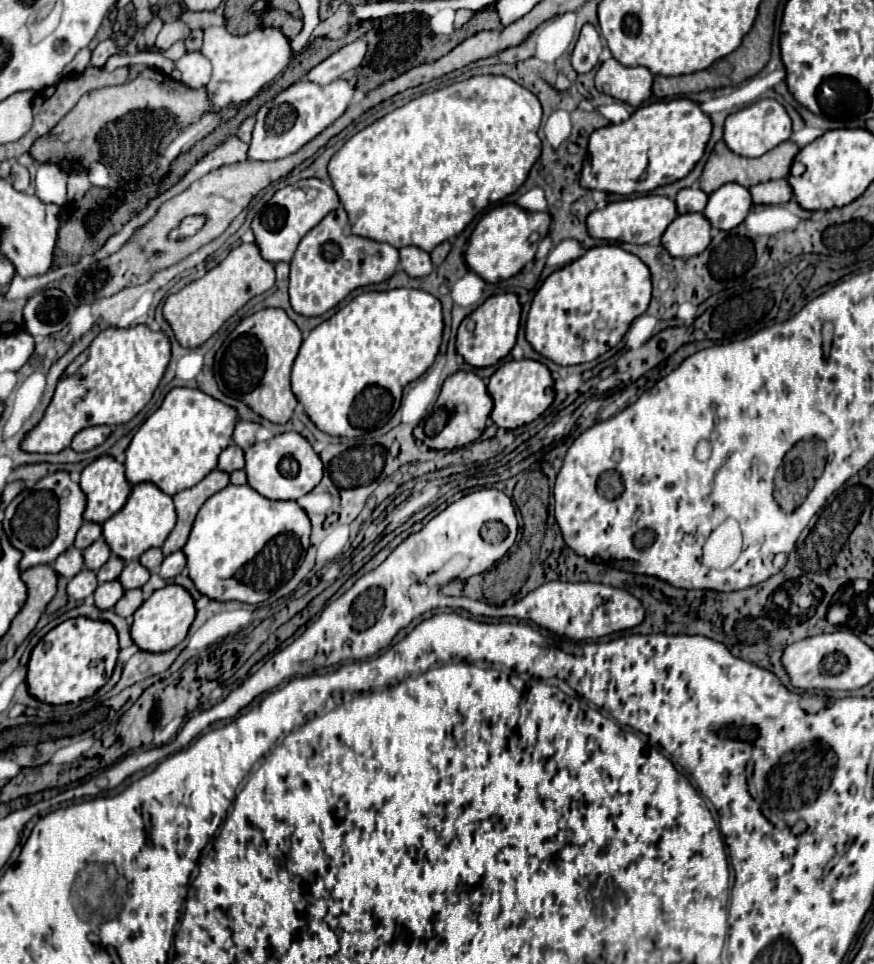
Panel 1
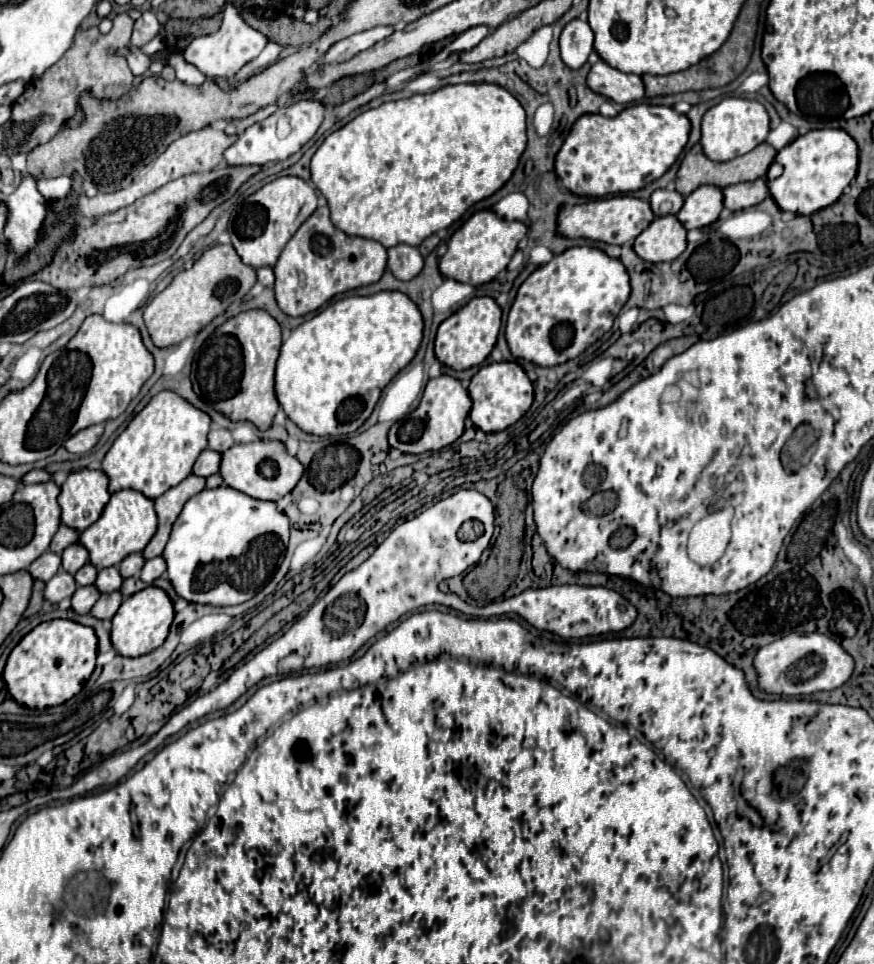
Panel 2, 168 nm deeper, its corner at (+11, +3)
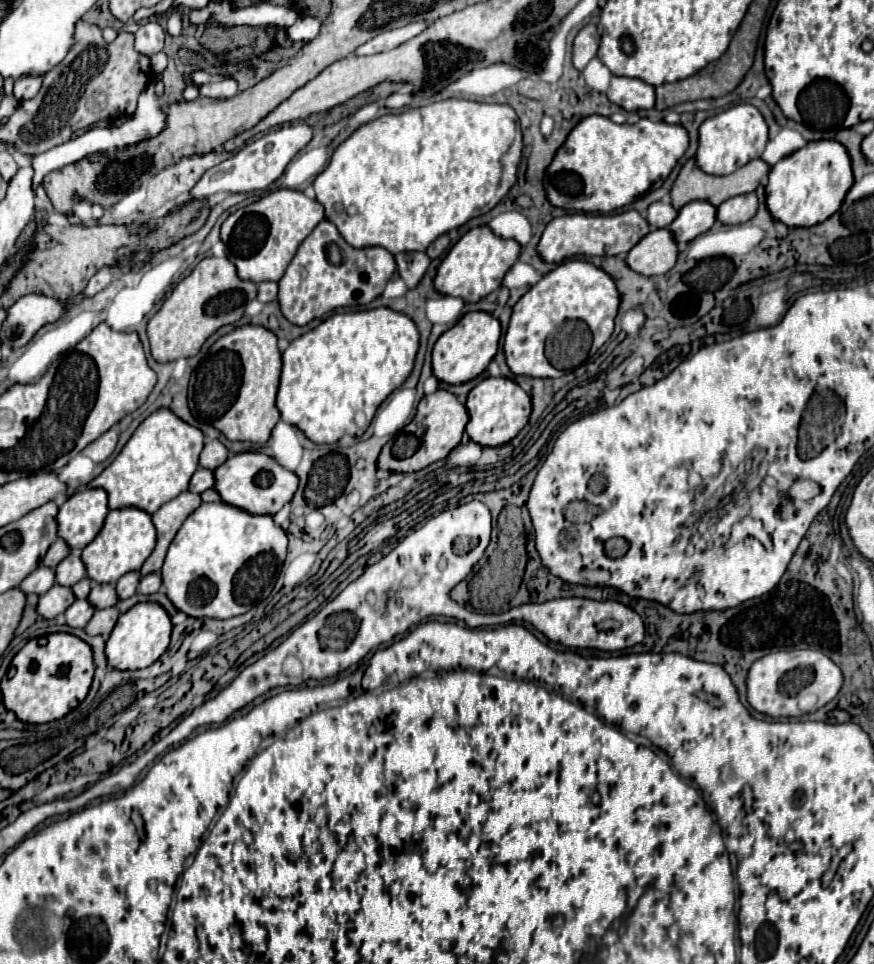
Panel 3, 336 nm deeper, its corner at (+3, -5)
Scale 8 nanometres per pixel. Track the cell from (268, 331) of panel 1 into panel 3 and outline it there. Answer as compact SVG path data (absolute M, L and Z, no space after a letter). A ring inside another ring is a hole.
M259 325L239 327L223 337L219 337L207 357L195 369L195 383L191 401L195 403L195 413L203 423L213 425L229 441L249 441L249 443L267 443L273 427L279 421L279 411L275 407L275 395L281 375L281 353L277 349L277 337Z

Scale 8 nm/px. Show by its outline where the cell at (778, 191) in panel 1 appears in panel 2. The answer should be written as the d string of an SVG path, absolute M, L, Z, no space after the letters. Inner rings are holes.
M755 179L749 183L737 183L737 185L725 187L723 195L725 195L723 203L731 211L739 211L739 209L759 205L769 195L767 179Z

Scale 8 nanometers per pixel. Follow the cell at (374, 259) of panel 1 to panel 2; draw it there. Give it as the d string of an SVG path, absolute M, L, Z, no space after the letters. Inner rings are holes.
M321 205L297 229L279 255L275 271L275 297L283 313L301 317L317 311L331 297L355 287L377 283L387 265L387 249L365 237L351 237L339 231L329 217L329 207Z

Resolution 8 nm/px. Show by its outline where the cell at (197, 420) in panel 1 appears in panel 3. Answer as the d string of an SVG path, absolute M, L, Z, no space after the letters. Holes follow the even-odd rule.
M159 409L141 421L113 463L87 487L105 489L109 509L137 507L153 515L163 503L187 491L189 479L199 467L201 449L203 433L197 427L187 425L169 409Z

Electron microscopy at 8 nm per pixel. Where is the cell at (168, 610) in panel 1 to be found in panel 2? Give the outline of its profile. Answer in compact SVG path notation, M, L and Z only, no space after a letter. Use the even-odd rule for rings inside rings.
M153 585L145 587L143 591L125 599L119 611L115 613L113 627L111 627L111 643L119 655L125 657L147 655L165 643L173 617L175 617L175 609L169 595L161 587L153 587Z

